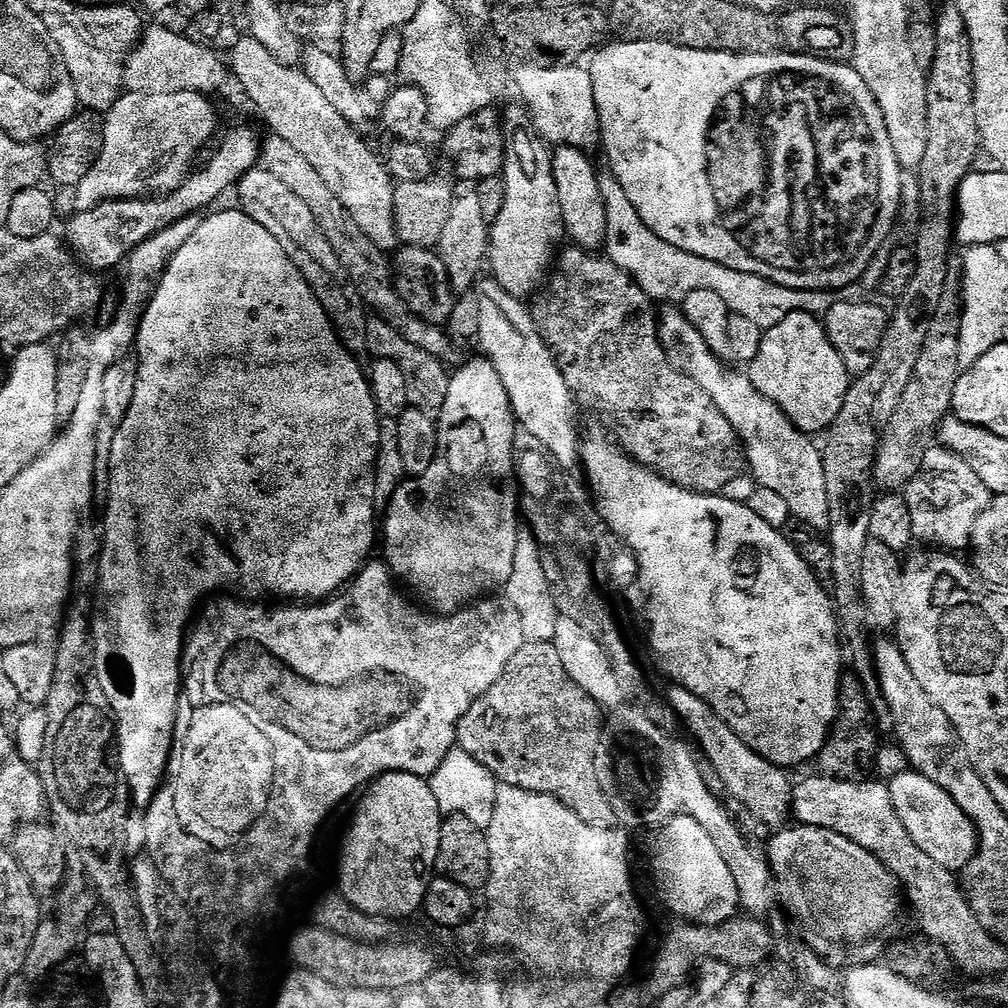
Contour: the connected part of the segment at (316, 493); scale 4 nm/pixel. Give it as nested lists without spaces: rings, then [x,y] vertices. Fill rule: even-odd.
[[[235,211],[220,212],[210,217],[204,228],[197,230],[196,236],[216,248],[224,248],[240,236],[240,248],[214,253],[212,264],[204,264],[208,260],[204,252],[177,251],[159,277],[160,285],[155,285],[136,330],[136,385],[132,388],[128,409],[108,444],[104,541],[100,544],[100,561],[96,564],[96,589],[84,608],[88,612],[96,612],[92,624],[90,620],[90,668],[96,671],[96,684],[116,715],[119,771],[122,776],[124,771],[141,806],[155,797],[166,776],[170,740],[164,737],[164,692],[172,692],[176,687],[179,689],[182,684],[182,645],[186,640],[186,629],[193,619],[192,607],[213,594],[244,594],[240,592],[273,592],[284,602],[323,602],[337,595],[355,577],[369,559],[372,543],[378,540],[378,505],[370,491],[370,477],[378,463],[382,417],[376,410],[365,369],[360,369],[356,361],[359,359],[340,343],[336,329],[310,290],[306,278],[302,278],[298,266],[290,262],[286,250],[278,246],[278,238],[274,238],[270,230],[258,226],[258,222],[249,220],[243,211]],[[160,584],[164,587],[164,608],[168,611],[165,616],[160,605]]]

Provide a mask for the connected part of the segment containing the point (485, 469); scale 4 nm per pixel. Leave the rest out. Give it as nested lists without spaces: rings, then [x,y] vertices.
[[[479,358],[480,360],[472,360],[469,364],[464,364],[461,366],[457,372],[453,371],[451,375],[448,377],[448,389],[446,390],[446,396],[444,398],[444,405],[440,407],[440,411],[438,413],[438,419],[436,420],[436,453],[434,454],[434,458],[430,462],[430,466],[424,472],[424,475],[416,478],[408,478],[401,483],[400,487],[396,489],[396,493],[392,496],[392,499],[388,501],[386,505],[386,511],[388,513],[383,513],[382,516],[382,544],[384,540],[384,556],[382,556],[383,563],[388,565],[388,571],[392,573],[393,577],[400,578],[400,576],[404,576],[404,580],[409,584],[410,587],[413,588],[416,592],[421,592],[422,595],[425,596],[426,599],[432,603],[431,611],[436,614],[447,614],[450,612],[458,612],[461,608],[481,599],[487,597],[489,595],[488,592],[491,588],[496,588],[505,583],[508,579],[508,575],[510,574],[510,570],[514,566],[514,546],[516,545],[516,534],[518,531],[518,525],[516,525],[516,516],[518,520],[518,504],[516,508],[516,488],[518,492],[518,484],[512,481],[512,468],[514,472],[514,456],[512,460],[512,443],[516,440],[516,432],[518,433],[518,424],[512,415],[512,403],[510,402],[510,398],[508,397],[508,391],[506,390],[506,386],[502,384],[502,378],[498,374],[498,370],[495,365],[492,364],[492,361],[487,358]]]

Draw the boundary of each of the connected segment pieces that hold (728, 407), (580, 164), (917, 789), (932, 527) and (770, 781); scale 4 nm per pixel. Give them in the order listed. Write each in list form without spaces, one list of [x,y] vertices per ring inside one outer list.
[[[670,307],[674,308],[668,308],[665,312],[663,309],[658,316],[658,335],[664,343],[668,359],[679,371],[700,381],[716,401],[718,410],[730,418],[743,447],[748,447],[751,475],[757,481],[760,479],[759,483],[763,487],[778,490],[786,498],[795,519],[800,519],[810,528],[827,529],[830,524],[830,497],[826,488],[824,453],[812,441],[815,439],[801,428],[796,428],[779,405],[760,392],[743,371],[735,372],[727,368],[725,361],[712,351],[706,338],[702,338],[700,331],[688,321],[683,307]]]
[[[560,146],[555,149],[552,165],[554,182],[558,186],[558,206],[562,206],[564,227],[569,237],[573,236],[581,247],[596,250],[605,243],[606,206],[599,190],[598,168],[592,165],[589,153],[583,148]]]
[[[905,770],[891,777],[890,787],[896,809],[912,831],[913,838],[949,868],[963,870],[978,850],[978,829],[962,806],[958,806],[958,802],[942,786],[915,770]]]
[[[934,446],[922,458],[922,466],[918,474],[906,486],[908,505],[910,506],[910,522],[912,523],[912,535],[917,541],[925,540],[925,545],[935,546],[940,550],[967,549],[972,542],[972,531],[986,506],[991,502],[993,493],[982,482],[982,478],[974,472],[963,457],[957,452],[943,446]]]
[[[673,683],[671,687],[668,700],[672,703],[673,710],[692,730],[698,748],[700,743],[699,751],[703,759],[714,766],[727,795],[732,795],[750,815],[757,816],[764,824],[779,825],[784,822],[779,820],[789,819],[794,791],[794,780],[788,777],[789,773],[779,764],[773,764],[771,760],[755,752],[705,700],[698,698],[698,694],[686,690],[678,683]]]

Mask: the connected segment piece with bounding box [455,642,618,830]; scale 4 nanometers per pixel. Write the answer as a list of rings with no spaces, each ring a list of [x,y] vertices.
[[[525,642],[510,658],[506,670],[462,714],[456,723],[455,743],[470,758],[474,758],[490,774],[496,777],[500,784],[509,784],[522,790],[530,790],[538,794],[553,796],[562,802],[574,814],[578,814],[586,826],[594,826],[598,830],[616,828],[618,821],[614,814],[614,806],[598,786],[596,771],[598,770],[600,746],[603,744],[606,730],[604,728],[606,716],[598,702],[566,674],[566,666],[562,666],[562,658],[551,642]]]

